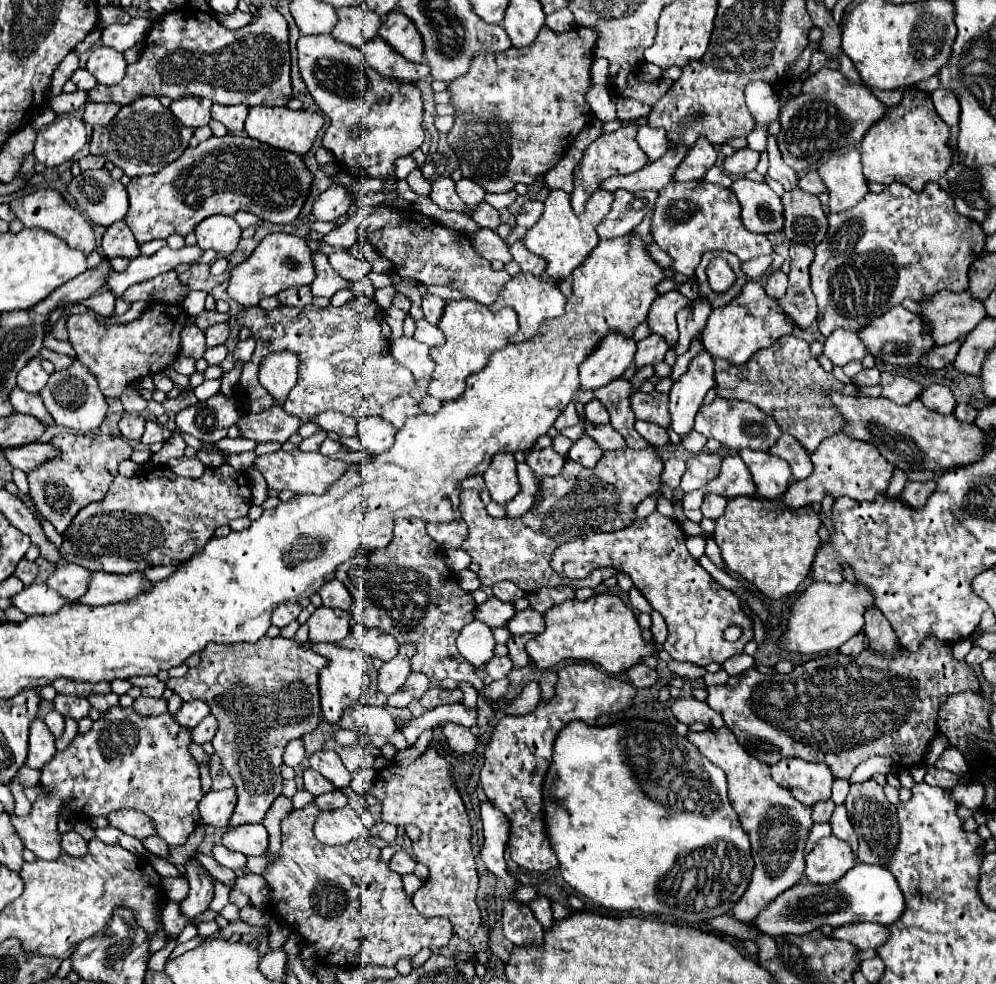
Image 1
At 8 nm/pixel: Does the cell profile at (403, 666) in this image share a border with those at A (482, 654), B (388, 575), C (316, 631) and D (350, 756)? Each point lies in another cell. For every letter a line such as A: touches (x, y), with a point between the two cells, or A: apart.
A: apart
B: touches (414, 654)
C: apart
D: apart

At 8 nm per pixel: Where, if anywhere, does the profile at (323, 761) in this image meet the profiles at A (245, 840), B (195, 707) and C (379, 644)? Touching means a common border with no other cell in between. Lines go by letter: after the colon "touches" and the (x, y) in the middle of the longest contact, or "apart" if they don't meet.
A: apart
B: apart
C: apart

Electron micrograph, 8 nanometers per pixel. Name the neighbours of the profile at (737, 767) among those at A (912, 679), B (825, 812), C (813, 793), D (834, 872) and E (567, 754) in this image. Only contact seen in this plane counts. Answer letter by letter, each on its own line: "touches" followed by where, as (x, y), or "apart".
A: touches (744, 746)
B: touches (811, 815)
C: touches (779, 783)
D: touches (804, 867)
E: touches (732, 809)

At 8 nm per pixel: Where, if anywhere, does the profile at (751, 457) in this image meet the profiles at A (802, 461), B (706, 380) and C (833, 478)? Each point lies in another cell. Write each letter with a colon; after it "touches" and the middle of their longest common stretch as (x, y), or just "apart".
A: touches (785, 460)
B: apart
C: touches (786, 490)

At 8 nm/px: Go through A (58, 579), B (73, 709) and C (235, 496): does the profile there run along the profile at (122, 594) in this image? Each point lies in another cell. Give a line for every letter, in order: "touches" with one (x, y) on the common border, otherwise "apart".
A: touches (88, 587)
B: apart
C: touches (117, 573)

